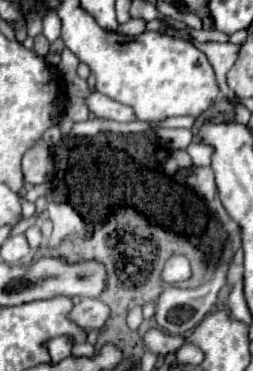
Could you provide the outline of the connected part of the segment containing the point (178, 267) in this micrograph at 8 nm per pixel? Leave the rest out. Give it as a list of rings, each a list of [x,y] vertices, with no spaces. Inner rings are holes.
[[[175,255],[167,261],[165,271],[163,271],[165,283],[177,283],[177,281],[183,281],[183,279],[189,279],[189,277],[191,277],[191,267],[189,267],[189,261],[185,257]]]

